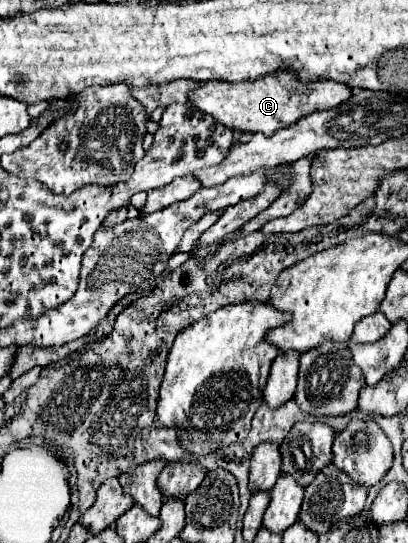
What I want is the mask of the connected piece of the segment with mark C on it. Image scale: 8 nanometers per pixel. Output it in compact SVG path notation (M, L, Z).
M282 70L282 74L268 74L266 78L258 78L254 82L250 80L206 82L198 86L194 92L190 92L190 102L232 130L274 134L280 128L292 126L306 114L318 112L318 108L334 108L340 102L346 102L350 98L350 90L352 88L342 86L342 82L328 82L328 80L314 80L302 84L294 80L292 74L286 74L286 70Z

